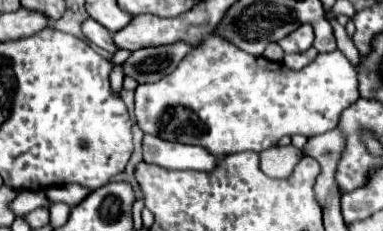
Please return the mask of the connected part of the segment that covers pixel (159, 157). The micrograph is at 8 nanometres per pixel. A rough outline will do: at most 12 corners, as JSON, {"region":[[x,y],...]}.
{"region":[[143,137],[147,163],[213,171],[219,157],[203,147]]}

